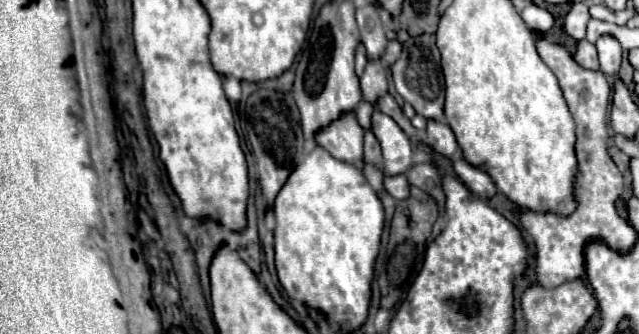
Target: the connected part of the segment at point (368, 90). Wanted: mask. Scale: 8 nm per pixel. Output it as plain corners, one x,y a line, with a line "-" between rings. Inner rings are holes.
381,61
367,63
365,73
361,77
361,93
363,93
363,101
371,103
373,107
377,107
377,101
383,95
387,95
387,77

